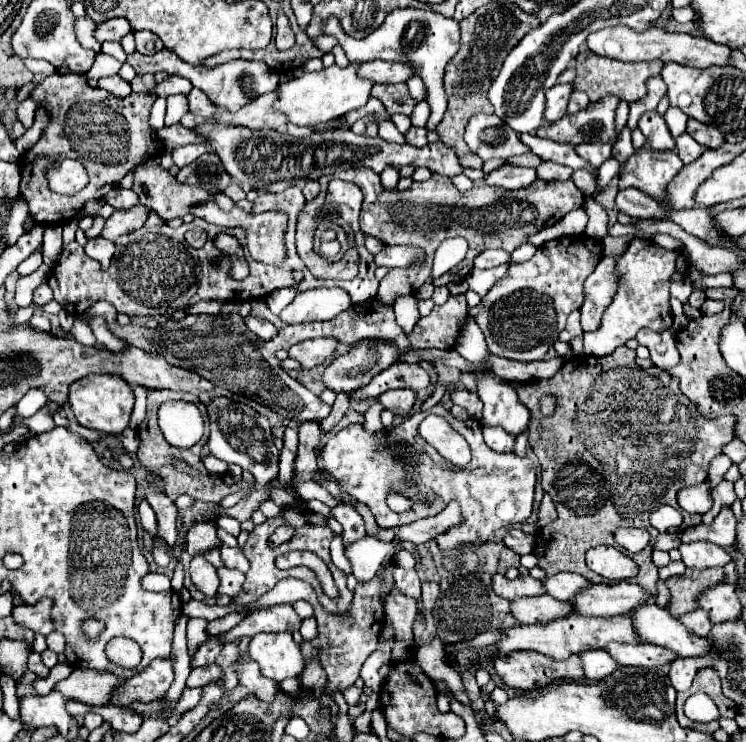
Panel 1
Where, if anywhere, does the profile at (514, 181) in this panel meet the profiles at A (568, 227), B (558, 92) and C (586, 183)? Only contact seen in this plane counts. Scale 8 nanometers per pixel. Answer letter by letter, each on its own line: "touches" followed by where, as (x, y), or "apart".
A: apart
B: apart
C: apart

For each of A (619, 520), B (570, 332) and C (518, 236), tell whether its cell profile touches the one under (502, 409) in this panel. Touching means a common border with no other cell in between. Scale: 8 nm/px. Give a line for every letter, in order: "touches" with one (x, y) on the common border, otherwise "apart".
A: touches (523, 404)
B: apart
C: apart

